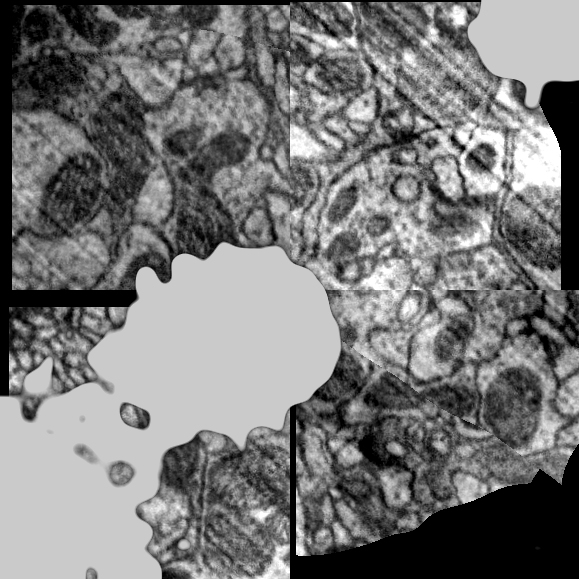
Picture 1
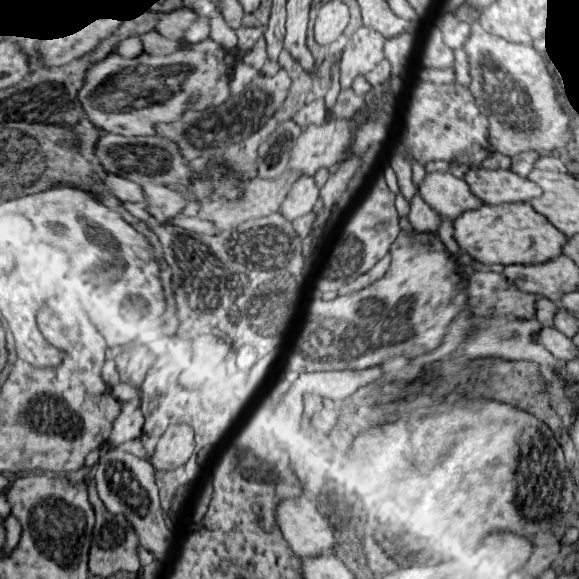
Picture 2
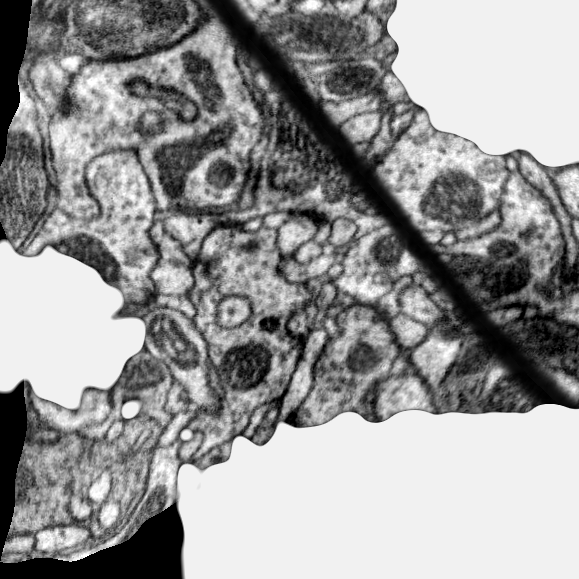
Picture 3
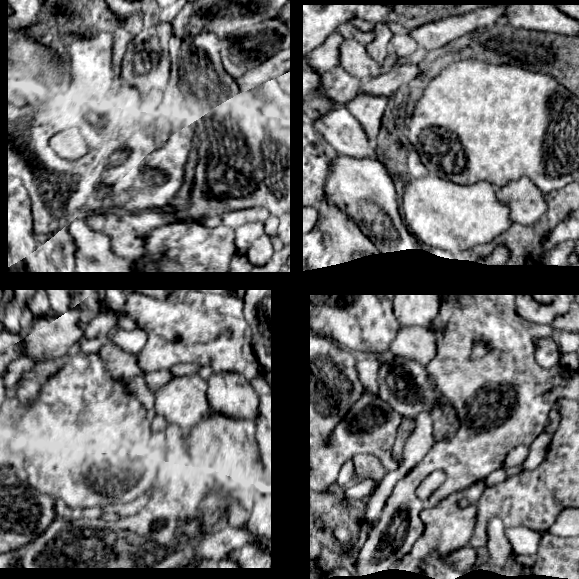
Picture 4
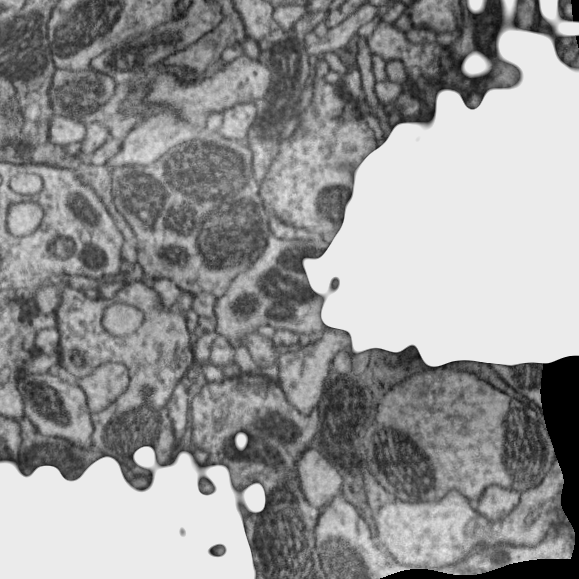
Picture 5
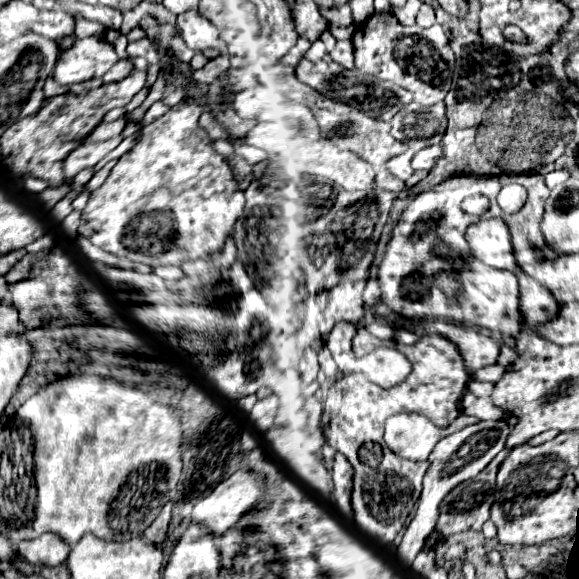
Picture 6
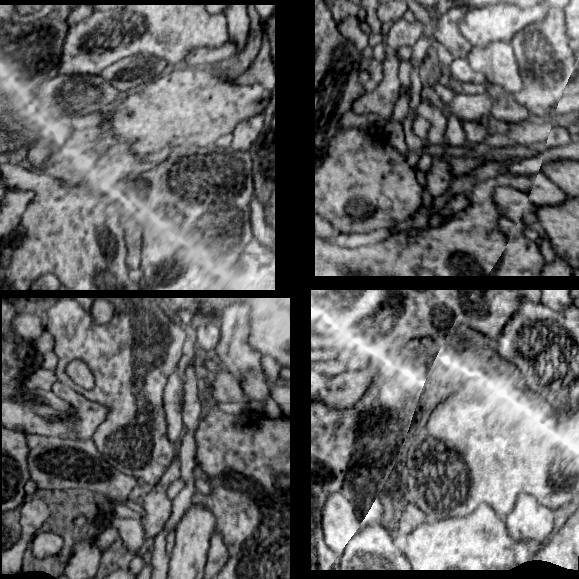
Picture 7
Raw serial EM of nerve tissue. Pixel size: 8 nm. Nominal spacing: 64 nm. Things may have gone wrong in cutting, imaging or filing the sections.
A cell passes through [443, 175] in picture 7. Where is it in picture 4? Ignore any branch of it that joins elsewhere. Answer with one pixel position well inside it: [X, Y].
[210, 329]

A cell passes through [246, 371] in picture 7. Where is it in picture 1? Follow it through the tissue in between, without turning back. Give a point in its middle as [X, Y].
[205, 37]

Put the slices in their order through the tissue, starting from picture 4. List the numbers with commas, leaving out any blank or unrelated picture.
4, 3, 2, 6, 5, 1, 7

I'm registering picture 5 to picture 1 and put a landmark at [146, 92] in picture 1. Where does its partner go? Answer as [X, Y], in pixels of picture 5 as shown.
[316, 378]

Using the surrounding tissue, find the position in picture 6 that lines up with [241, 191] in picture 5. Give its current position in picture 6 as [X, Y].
[259, 196]

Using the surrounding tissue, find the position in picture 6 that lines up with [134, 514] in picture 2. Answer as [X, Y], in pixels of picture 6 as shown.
[452, 486]

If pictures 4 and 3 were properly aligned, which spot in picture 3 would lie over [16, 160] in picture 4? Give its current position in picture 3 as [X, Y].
[122, 125]

